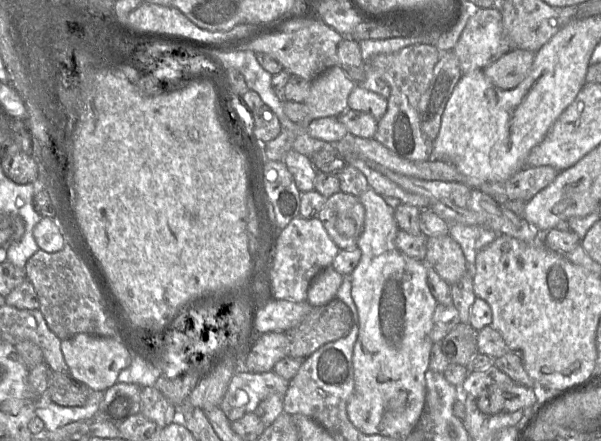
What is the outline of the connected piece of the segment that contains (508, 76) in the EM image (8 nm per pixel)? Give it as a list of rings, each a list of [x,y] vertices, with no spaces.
[[[512,49],[483,69],[485,76],[498,88],[513,89],[528,75],[535,53]]]

